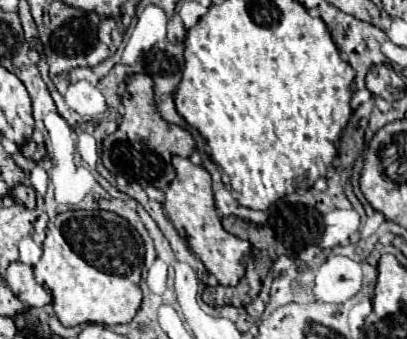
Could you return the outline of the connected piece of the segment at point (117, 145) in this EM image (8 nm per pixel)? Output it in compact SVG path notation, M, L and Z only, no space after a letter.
M137 73L127 81L127 93L123 95L125 115L121 119L119 129L103 141L103 165L113 175L123 175L127 181L139 183L145 187L155 187L165 191L169 183L175 179L175 169L171 165L173 155L189 157L195 149L195 141L191 133L183 127L167 123L155 107L153 99L153 79L149 75Z

